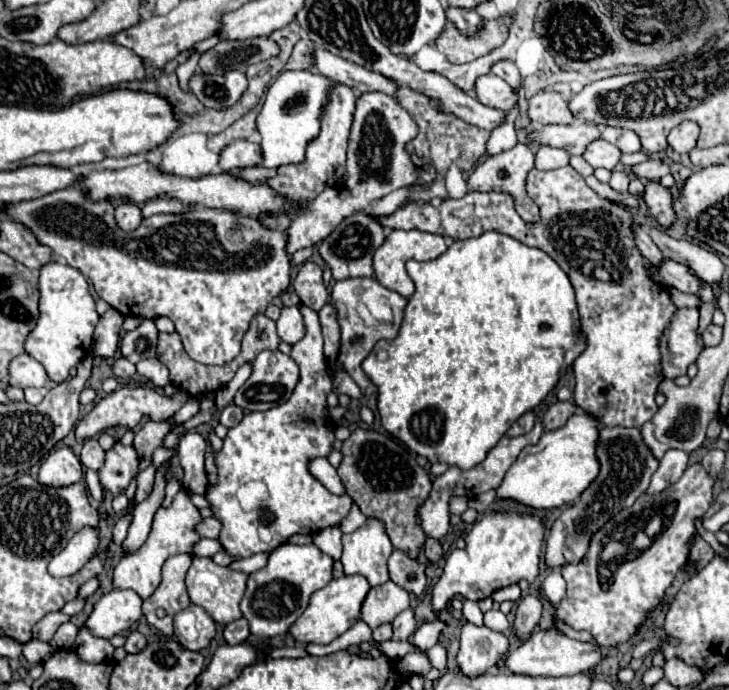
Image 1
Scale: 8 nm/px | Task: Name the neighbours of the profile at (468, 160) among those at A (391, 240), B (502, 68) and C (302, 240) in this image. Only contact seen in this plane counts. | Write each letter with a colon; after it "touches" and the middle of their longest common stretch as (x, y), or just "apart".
A: apart
B: apart
C: touches (415, 134)

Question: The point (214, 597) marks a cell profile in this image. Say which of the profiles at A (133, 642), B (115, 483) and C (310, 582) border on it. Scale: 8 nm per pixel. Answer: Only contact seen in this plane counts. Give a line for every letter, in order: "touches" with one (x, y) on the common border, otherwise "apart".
A: apart
B: apart
C: touches (243, 595)

